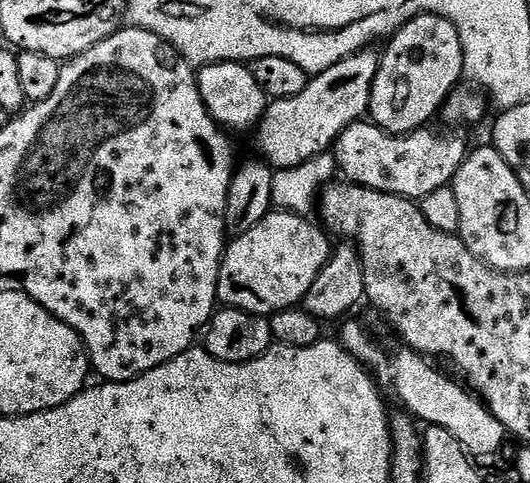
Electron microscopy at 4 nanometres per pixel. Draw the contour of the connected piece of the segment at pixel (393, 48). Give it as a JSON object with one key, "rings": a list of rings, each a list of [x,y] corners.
{"rings":[[[417,16],[389,37],[386,46],[386,53],[381,53],[378,62],[368,116],[385,132],[405,136],[427,127],[429,120],[441,113],[451,92],[459,87],[464,76],[460,34],[442,16]]]}

